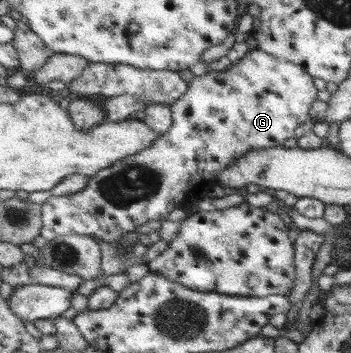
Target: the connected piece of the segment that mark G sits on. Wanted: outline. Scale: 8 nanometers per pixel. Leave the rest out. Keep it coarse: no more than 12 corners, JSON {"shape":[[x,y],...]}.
{"shape":[[265,50],[194,77],[152,146],[43,205],[119,243],[314,130],[320,90]]}

